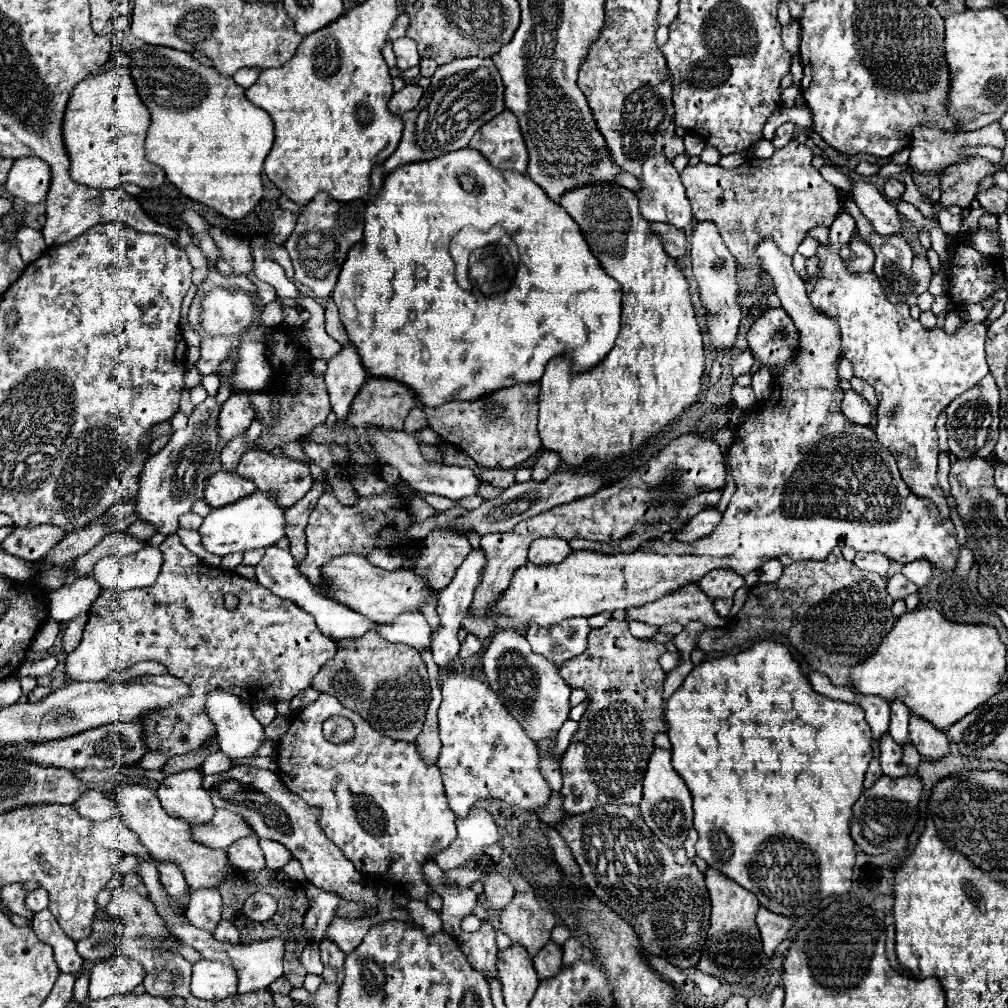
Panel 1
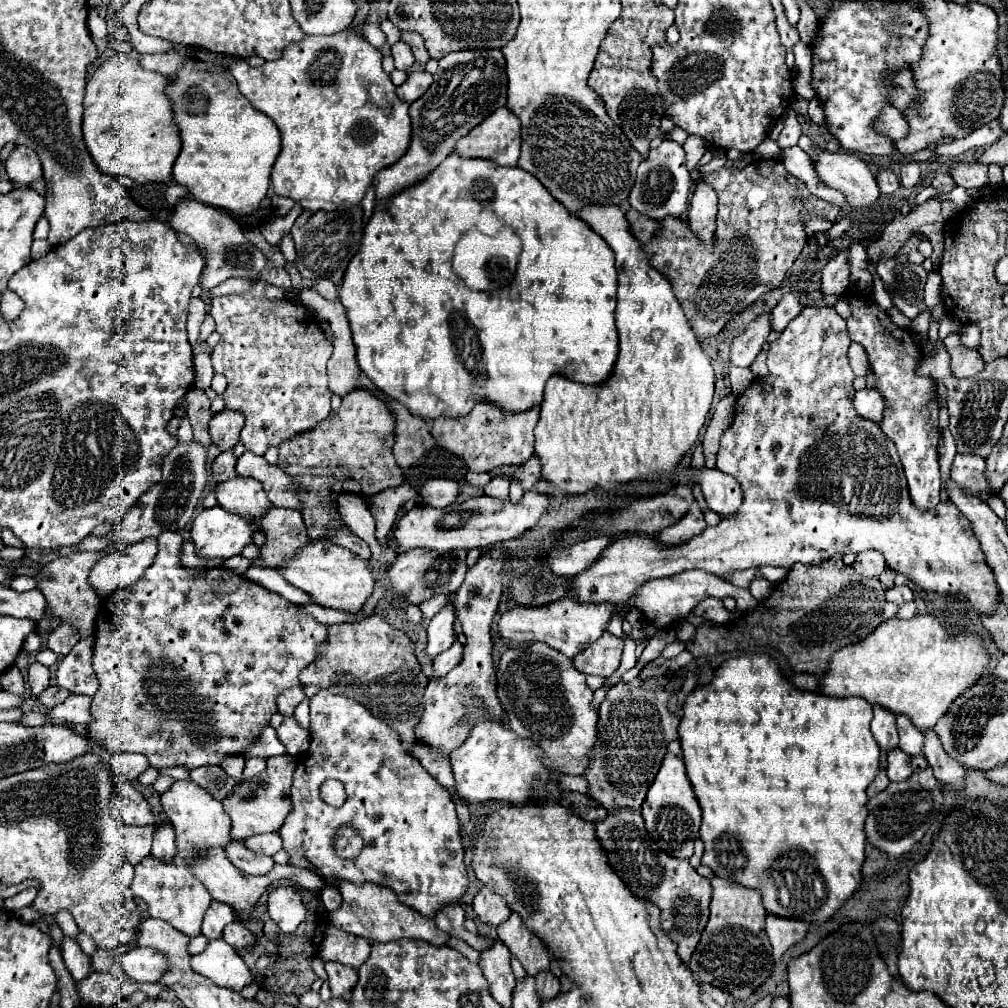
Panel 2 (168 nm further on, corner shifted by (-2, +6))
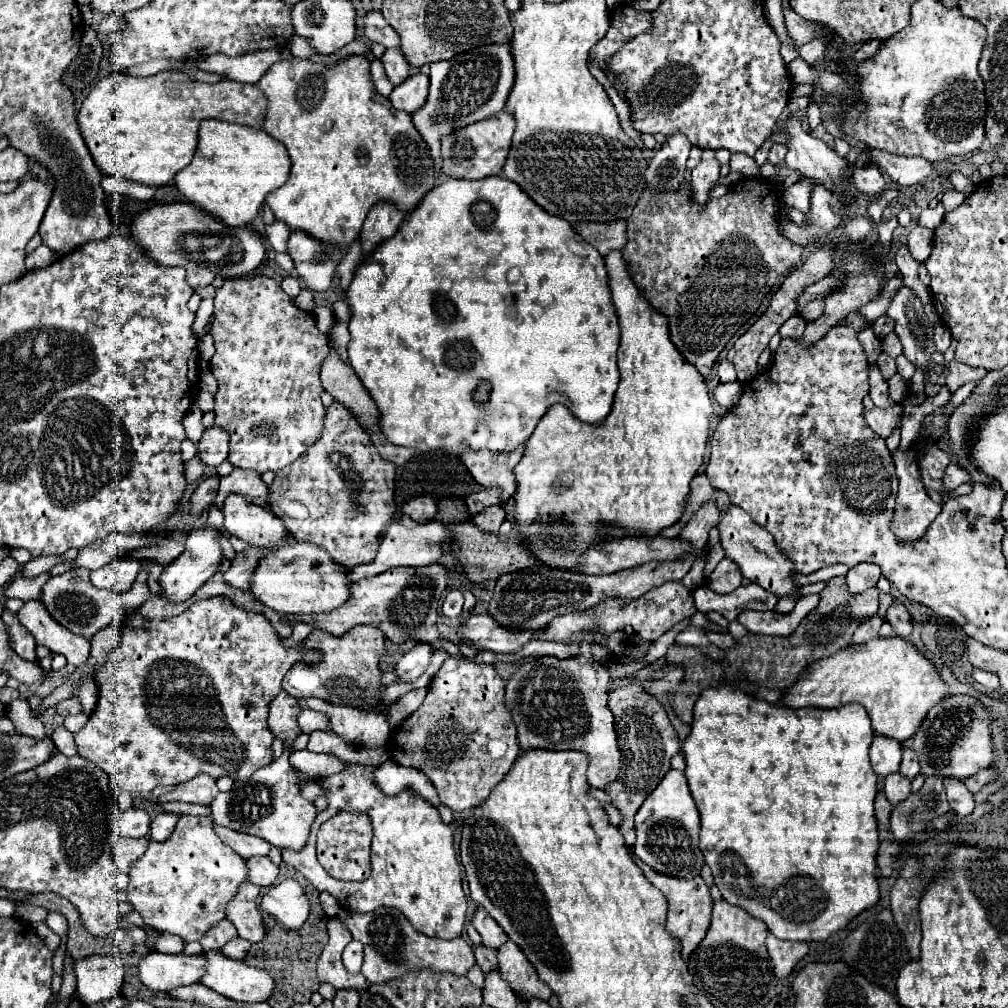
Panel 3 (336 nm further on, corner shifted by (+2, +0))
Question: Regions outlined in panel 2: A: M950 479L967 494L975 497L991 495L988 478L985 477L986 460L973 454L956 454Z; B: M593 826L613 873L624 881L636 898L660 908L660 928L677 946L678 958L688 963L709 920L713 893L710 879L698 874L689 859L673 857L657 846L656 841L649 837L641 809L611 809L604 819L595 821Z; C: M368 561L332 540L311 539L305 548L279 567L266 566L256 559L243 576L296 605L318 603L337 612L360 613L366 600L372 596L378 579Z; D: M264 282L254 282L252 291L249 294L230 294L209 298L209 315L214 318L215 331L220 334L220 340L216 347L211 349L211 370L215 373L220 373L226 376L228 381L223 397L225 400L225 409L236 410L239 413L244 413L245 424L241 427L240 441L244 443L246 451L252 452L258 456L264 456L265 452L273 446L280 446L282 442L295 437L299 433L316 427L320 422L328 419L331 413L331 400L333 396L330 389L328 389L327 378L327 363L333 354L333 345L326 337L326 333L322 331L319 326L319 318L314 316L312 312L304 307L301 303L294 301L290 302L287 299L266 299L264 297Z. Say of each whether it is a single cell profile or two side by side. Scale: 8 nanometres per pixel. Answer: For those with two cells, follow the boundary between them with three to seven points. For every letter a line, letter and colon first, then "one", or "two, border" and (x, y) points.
A: one
B: one
C: two, border (279, 566), (283, 577), (295, 587), (306, 592), (315, 602)
D: one

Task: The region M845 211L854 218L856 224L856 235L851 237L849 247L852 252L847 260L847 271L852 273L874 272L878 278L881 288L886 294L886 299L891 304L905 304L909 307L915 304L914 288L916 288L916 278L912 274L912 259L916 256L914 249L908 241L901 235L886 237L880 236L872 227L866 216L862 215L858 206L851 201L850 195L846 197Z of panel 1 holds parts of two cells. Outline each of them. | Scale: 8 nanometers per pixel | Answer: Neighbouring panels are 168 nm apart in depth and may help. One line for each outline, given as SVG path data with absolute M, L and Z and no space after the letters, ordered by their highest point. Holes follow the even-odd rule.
M850 195L846 197L845 211L854 218L856 224L856 236L862 237L864 242L867 242L874 251L875 261L873 264L874 275L878 278L881 288L886 294L886 299L891 304L905 304L909 307L915 304L914 288L916 288L916 278L912 274L912 259L916 256L914 249L908 244L908 241L901 235L886 237L880 236L872 227L871 222L867 220L866 216L862 215L858 206L851 201Z
M853 236L849 242L852 252L847 260L847 271L852 273L867 273L873 271L875 261L874 251L871 251L870 245L862 240L862 237Z

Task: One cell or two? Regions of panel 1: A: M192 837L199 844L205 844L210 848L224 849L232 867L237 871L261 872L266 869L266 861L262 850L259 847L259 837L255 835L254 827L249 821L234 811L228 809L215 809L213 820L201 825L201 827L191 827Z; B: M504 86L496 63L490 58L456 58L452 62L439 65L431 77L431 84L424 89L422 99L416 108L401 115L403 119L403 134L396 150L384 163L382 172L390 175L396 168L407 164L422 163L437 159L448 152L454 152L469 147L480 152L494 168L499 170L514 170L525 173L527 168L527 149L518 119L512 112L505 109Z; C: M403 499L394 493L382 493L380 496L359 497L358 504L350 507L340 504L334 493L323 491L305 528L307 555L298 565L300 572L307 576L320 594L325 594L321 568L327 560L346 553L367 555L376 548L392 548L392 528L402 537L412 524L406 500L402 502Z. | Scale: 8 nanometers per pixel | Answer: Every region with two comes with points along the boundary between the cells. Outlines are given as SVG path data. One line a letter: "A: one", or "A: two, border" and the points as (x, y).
A: two, border (254, 835), (246, 835), (237, 839), (224, 850)
B: two, border (505, 109), (484, 123), (473, 134), (468, 142), (469, 146)
C: one

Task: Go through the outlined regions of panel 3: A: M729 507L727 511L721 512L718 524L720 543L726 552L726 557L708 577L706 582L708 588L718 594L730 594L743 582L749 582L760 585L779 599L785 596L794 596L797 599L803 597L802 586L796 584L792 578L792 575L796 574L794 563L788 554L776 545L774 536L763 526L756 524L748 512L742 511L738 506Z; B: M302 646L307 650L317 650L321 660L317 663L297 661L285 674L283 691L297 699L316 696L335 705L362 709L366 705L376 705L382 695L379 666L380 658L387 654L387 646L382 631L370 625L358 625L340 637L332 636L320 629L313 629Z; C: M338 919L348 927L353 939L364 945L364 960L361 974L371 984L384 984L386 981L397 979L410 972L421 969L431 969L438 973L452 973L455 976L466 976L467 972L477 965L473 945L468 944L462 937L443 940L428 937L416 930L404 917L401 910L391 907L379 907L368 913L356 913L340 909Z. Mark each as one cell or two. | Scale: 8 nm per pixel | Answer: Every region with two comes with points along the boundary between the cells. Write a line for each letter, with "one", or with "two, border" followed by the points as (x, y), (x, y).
A: two, border (726, 557), (734, 562), (745, 581)
B: one
C: one

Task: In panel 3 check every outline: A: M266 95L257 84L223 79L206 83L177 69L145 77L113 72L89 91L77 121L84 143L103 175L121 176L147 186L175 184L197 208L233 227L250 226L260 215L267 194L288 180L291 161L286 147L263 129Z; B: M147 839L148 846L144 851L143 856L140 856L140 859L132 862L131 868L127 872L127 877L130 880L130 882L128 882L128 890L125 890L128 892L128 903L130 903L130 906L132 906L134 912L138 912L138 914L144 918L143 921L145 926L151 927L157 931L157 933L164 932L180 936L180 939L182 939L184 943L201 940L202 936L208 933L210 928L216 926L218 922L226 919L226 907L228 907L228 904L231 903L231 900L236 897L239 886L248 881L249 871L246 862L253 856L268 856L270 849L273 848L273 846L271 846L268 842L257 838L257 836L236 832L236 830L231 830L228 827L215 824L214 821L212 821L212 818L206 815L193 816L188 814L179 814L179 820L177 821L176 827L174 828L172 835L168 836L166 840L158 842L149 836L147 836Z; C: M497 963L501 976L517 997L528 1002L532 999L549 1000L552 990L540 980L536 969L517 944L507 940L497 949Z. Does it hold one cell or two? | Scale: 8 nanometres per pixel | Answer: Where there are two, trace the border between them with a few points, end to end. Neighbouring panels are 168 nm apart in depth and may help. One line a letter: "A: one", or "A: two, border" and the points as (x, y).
A: two, border (262, 129), (219, 119), (204, 119), (197, 129), (194, 155), (172, 179), (173, 181)
B: two, border (213, 822), (212, 829), (217, 836), (246, 861)
C: one

